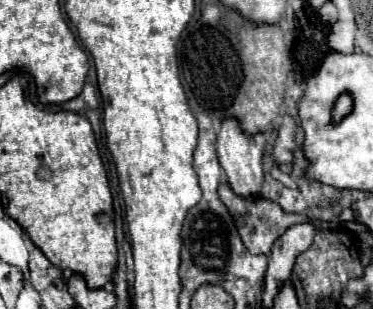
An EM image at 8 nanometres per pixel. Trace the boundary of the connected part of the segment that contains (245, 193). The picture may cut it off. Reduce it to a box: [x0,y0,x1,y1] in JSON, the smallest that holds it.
[217,119,265,197]

